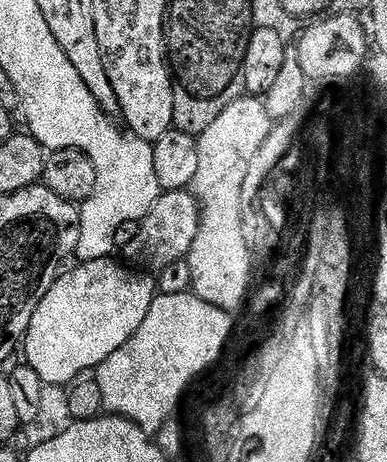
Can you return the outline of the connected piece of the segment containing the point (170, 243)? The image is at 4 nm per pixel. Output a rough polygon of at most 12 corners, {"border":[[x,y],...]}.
{"border":[[160,195],[123,260],[183,262],[200,234],[195,196]]}

